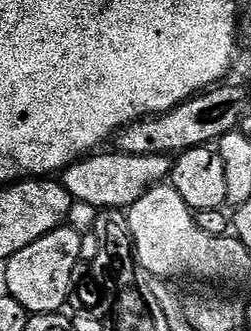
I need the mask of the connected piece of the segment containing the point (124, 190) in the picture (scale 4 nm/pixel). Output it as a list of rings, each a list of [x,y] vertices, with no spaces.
[[[97,151],[74,161],[63,173],[63,184],[70,198],[74,202],[90,204],[98,211],[128,211],[141,196],[153,186],[162,184],[171,173],[170,162],[155,155],[127,155],[120,151],[101,152],[105,151]]]

